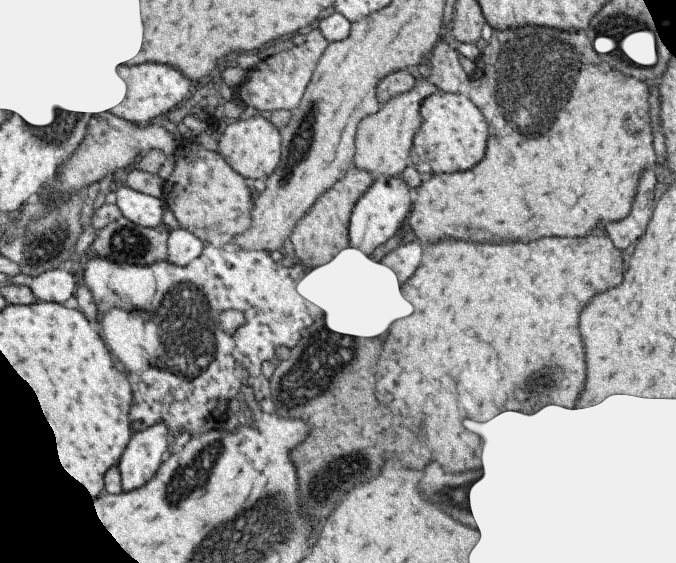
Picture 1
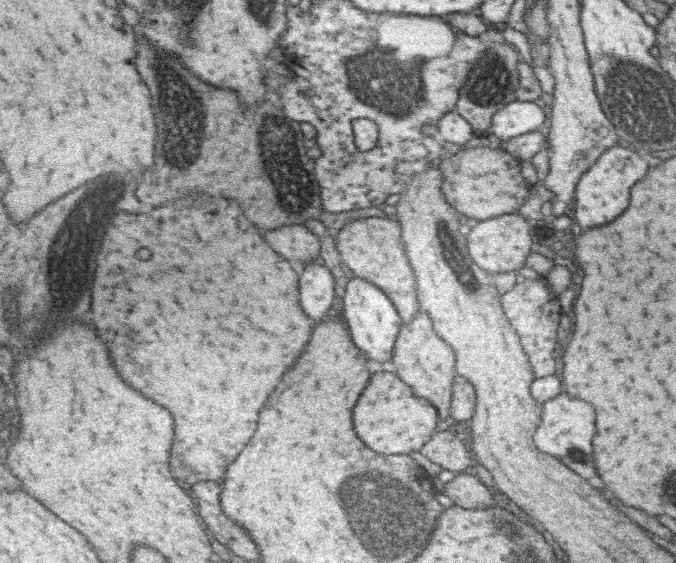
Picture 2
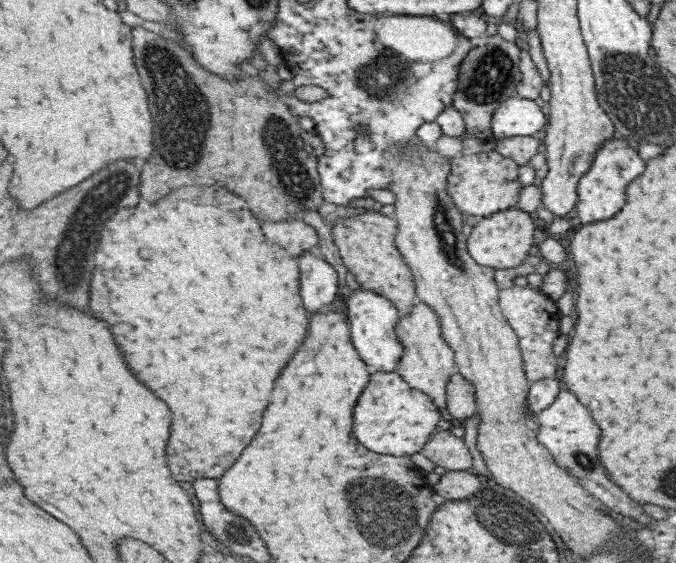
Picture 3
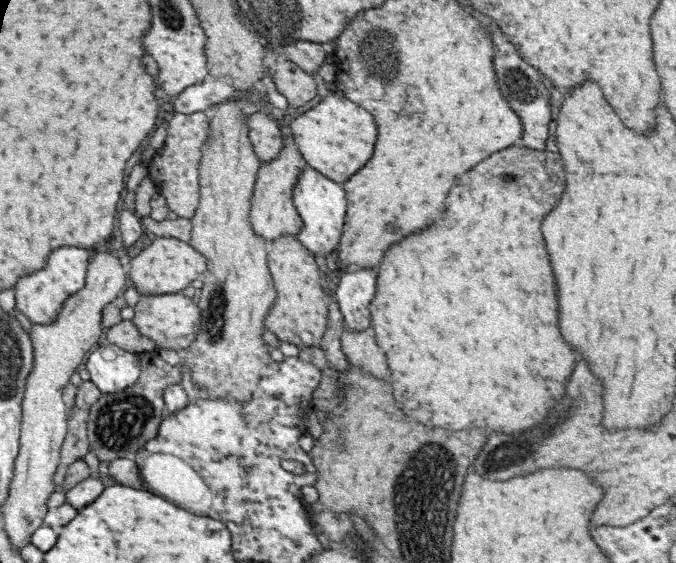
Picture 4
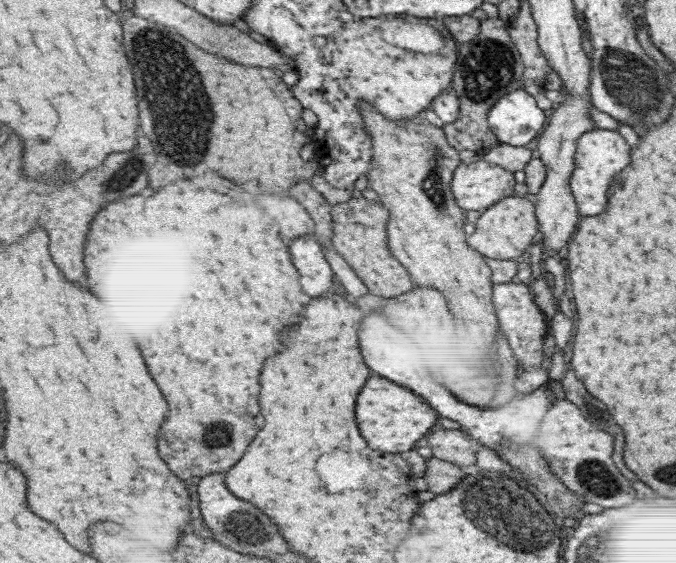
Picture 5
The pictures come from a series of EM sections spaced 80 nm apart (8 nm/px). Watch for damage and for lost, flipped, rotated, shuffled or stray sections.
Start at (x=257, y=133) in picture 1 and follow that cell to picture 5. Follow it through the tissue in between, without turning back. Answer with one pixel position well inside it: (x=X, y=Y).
(x=504, y=232)

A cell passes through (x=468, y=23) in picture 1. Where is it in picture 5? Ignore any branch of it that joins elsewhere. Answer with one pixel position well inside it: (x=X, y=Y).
(x=442, y=476)

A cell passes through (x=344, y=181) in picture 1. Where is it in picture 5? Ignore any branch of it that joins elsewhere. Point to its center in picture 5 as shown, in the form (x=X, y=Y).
(x=361, y=228)

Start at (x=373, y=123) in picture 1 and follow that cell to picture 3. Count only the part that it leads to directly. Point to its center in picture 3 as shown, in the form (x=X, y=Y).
(x=430, y=362)

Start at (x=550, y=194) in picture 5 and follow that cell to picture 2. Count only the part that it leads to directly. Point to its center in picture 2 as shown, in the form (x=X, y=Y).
(x=581, y=132)

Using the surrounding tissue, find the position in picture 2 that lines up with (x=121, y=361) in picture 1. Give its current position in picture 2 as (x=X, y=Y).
(x=399, y=16)

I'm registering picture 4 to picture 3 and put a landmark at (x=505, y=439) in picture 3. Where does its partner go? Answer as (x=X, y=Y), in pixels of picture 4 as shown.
(x=240, y=74)

